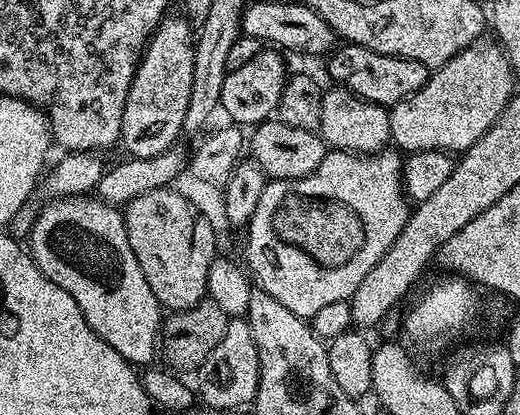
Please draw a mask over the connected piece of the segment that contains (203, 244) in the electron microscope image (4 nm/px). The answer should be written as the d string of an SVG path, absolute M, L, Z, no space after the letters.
M166 187L147 191L123 209L127 239L135 251L135 259L139 259L139 267L143 267L143 279L147 279L151 291L155 291L155 299L165 311L190 309L206 300L207 271L211 271L211 263L218 256L217 233L212 223L175 190Z

